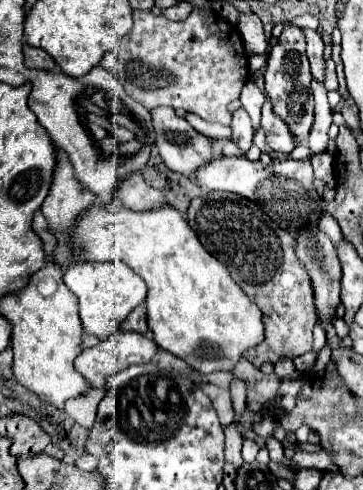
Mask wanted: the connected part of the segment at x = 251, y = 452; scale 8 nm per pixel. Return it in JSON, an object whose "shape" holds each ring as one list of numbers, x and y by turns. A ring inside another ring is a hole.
{"shape":[[244,439,241,450,241,455,243,457,244,462,246,463,254,462,259,450,260,447,254,440]]}

